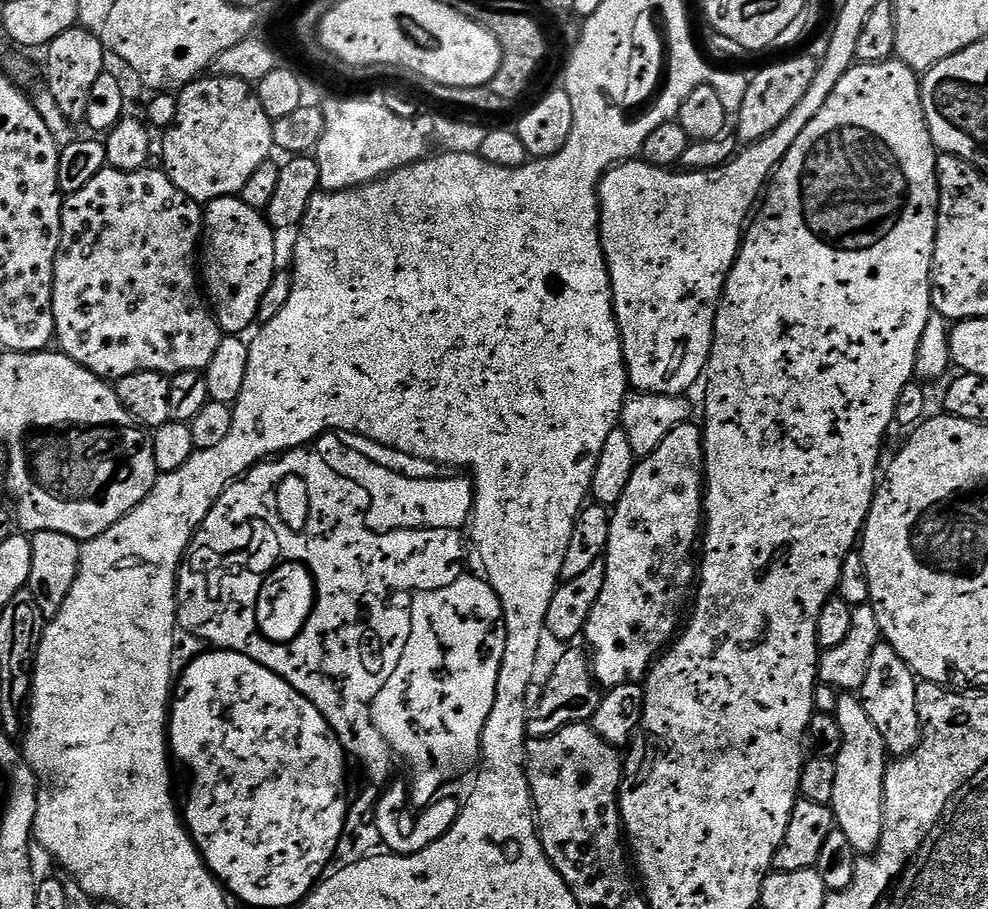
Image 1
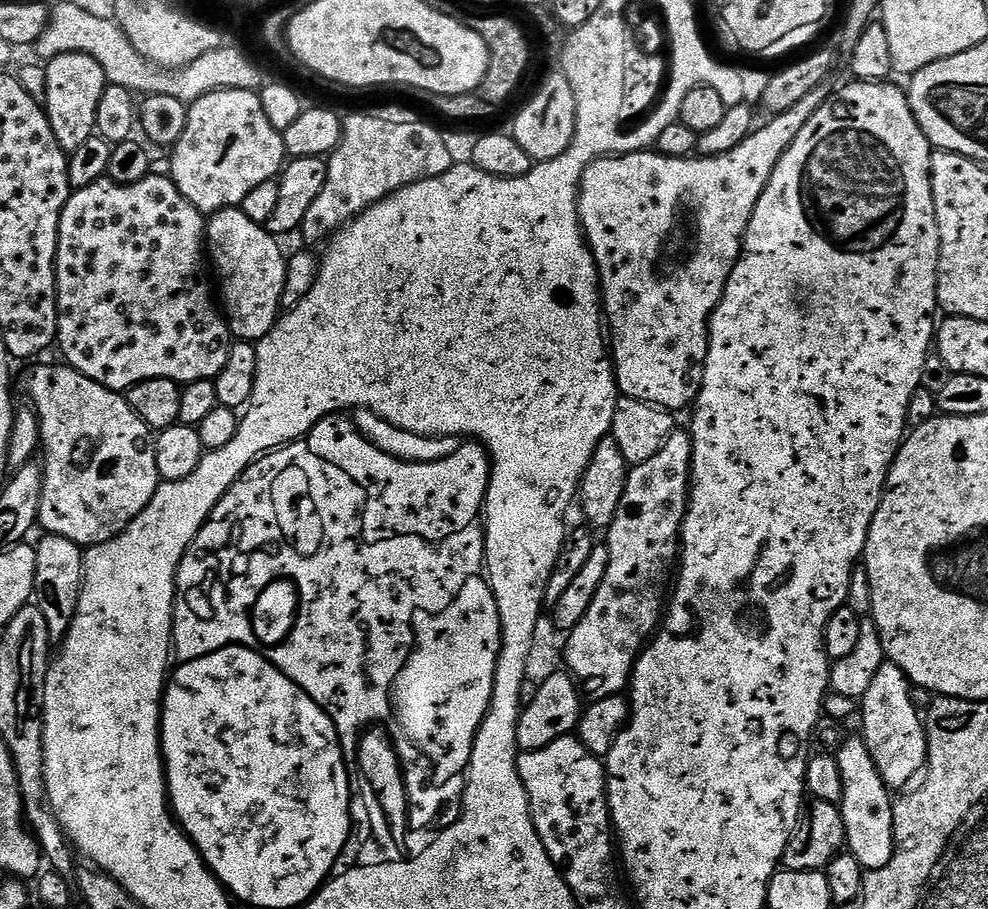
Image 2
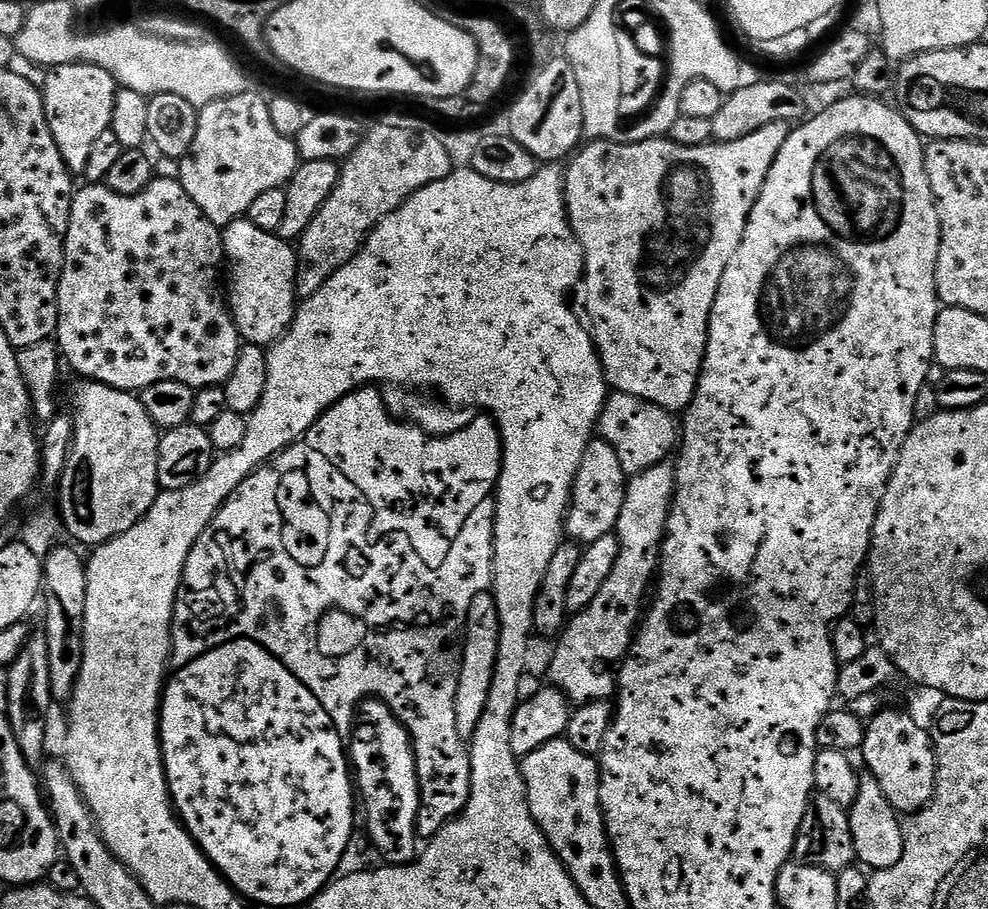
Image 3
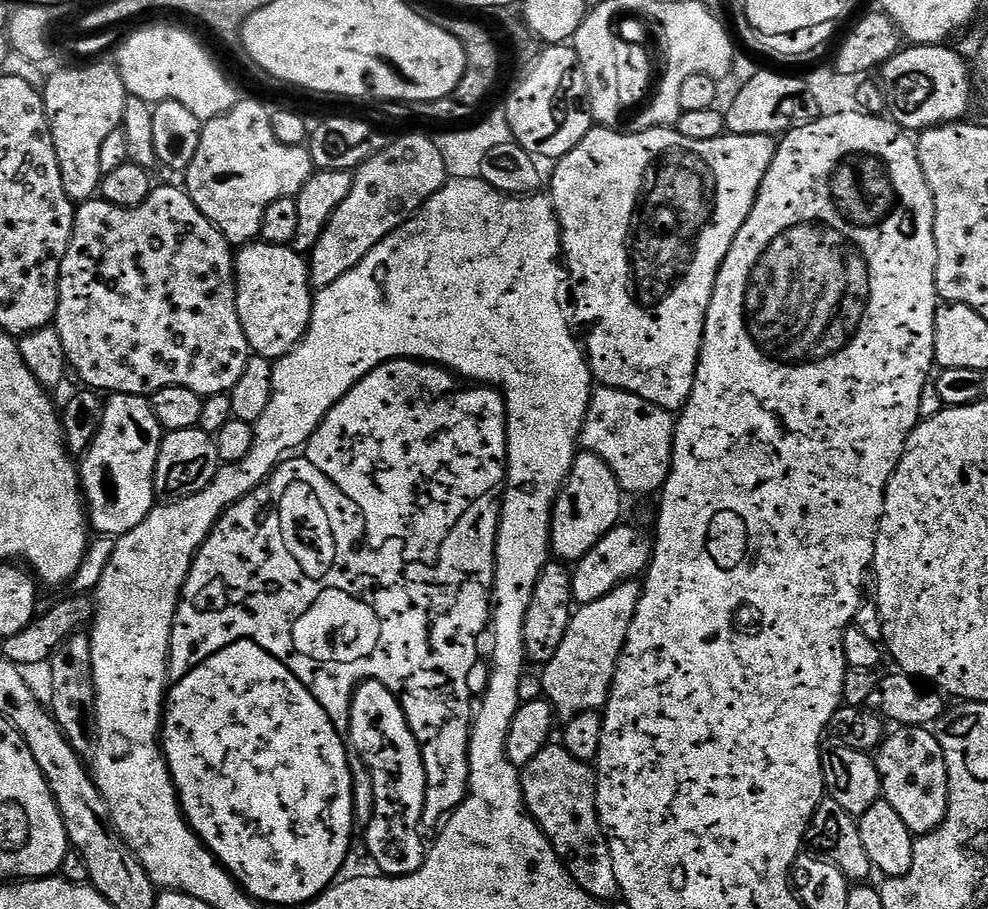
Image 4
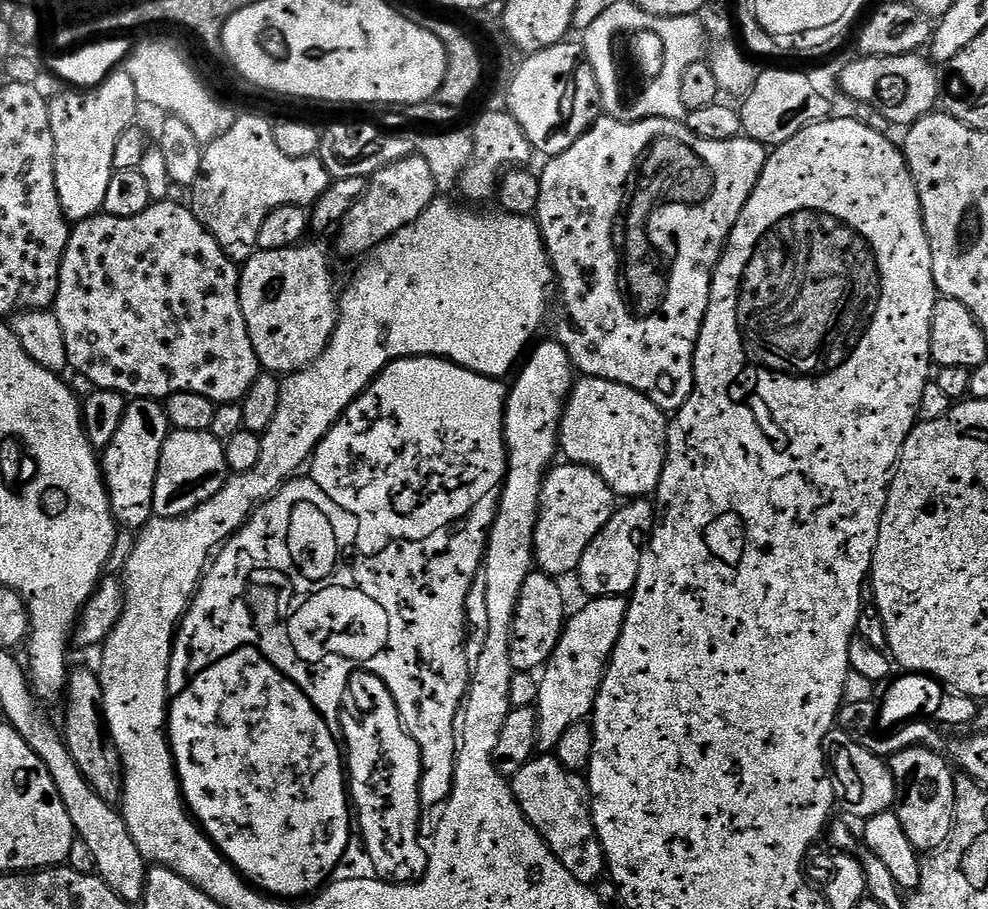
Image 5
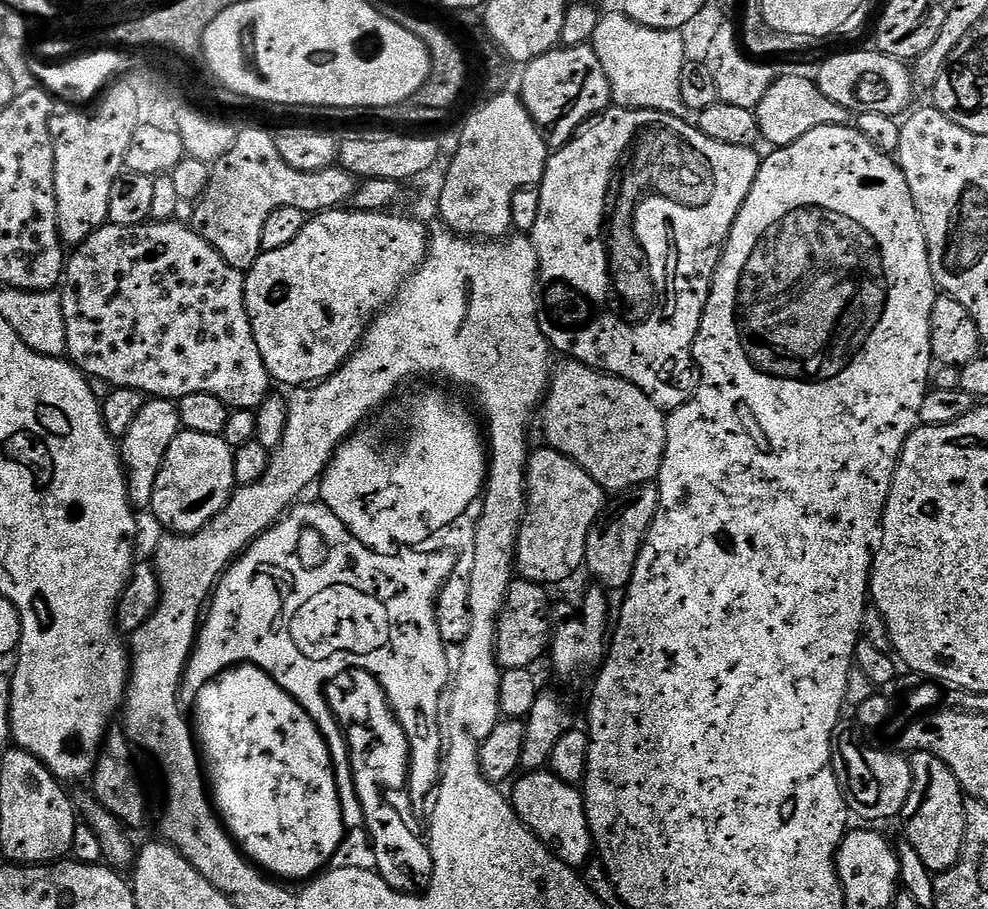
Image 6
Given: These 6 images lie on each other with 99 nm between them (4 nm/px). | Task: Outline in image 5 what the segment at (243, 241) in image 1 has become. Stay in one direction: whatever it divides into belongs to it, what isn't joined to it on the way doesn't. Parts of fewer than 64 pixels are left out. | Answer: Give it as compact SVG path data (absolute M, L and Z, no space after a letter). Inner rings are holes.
M301 243L295 248L283 248L282 250L270 250L269 252L258 250L251 258L243 261L240 268L240 305L242 306L242 314L246 318L250 342L254 346L254 354L258 354L258 362L265 373L281 374L280 372L289 372L288 374L295 374L301 372L304 368L309 368L326 350L326 346L336 329L338 292L337 289L332 289L332 284L328 281L328 256L318 245L308 243Z

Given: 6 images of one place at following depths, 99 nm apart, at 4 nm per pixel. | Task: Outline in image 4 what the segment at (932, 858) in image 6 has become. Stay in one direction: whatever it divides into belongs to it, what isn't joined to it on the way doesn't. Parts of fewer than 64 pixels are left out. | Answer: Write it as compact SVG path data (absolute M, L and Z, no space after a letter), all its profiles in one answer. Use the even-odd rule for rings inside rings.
M900 726L895 730L881 739L874 752L882 799L898 813L913 837L924 836L939 828L948 809L946 758L931 727Z

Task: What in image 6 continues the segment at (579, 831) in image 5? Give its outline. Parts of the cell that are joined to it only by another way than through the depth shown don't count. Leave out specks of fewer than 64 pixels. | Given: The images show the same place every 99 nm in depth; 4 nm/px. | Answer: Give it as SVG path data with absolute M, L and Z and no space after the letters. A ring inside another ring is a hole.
M550 770L524 772L512 786L510 799L512 808L516 812L516 817L547 848L552 849L554 855L566 867L573 870L583 869L584 865L593 859L594 856L592 832L588 828L588 815L586 814L586 806L584 805L583 791L575 784L562 782Z

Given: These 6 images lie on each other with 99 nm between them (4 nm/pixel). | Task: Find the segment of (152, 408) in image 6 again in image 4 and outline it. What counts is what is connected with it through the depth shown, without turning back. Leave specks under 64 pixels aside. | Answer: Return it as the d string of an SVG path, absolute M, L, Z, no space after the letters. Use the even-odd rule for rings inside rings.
M112 394L104 400L104 413L98 434L78 460L80 491L84 494L88 523L93 533L101 532L104 536L119 538L134 530L138 522L142 522L150 515L158 500L154 474L158 462L158 450L165 435L164 427L158 422L151 403L145 397Z

